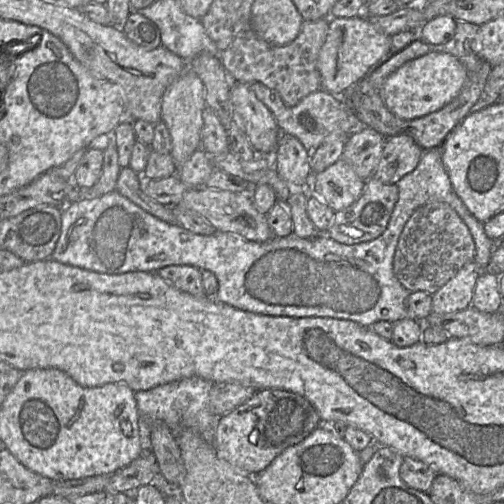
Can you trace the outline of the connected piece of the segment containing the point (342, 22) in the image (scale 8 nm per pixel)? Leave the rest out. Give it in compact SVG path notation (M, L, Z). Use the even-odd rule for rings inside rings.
M365 16L330 18L328 33L317 60L321 90L334 95L346 93L372 69L387 61L390 53L391 36L371 24Z

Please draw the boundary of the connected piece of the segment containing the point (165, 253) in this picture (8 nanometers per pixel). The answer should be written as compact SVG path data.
M442 145L423 150L417 167L396 183L398 200L387 228L378 238L368 242L347 245L322 233L312 238L299 238L291 234L287 237L273 237L262 243L249 241L238 234L228 232L216 231L211 235L195 234L177 224L172 225L153 216L117 190L113 190L97 198L81 196L81 199L70 202L62 208L61 234L50 258L63 264L107 274L135 271L157 272L171 265L190 265L215 275L218 281L218 289L213 297L215 300L243 311L268 316L346 319L364 327L372 327L380 320L395 323L410 316L407 298L411 292L396 278L393 259L400 234L417 208L434 201L450 205L469 228L475 242L475 261L484 271L494 246L494 240L485 233L484 223L473 216L455 192L443 164Z

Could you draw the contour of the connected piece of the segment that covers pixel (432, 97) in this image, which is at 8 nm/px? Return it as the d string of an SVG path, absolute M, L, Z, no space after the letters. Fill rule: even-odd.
M430 52L402 65L384 84L384 103L397 117L412 120L438 111L452 102L467 79L465 66L455 56Z

